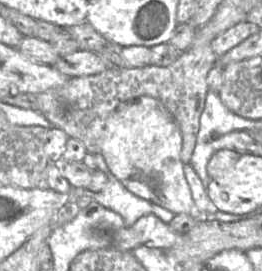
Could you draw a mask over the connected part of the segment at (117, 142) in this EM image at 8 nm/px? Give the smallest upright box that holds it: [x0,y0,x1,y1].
[101,96,206,221]

